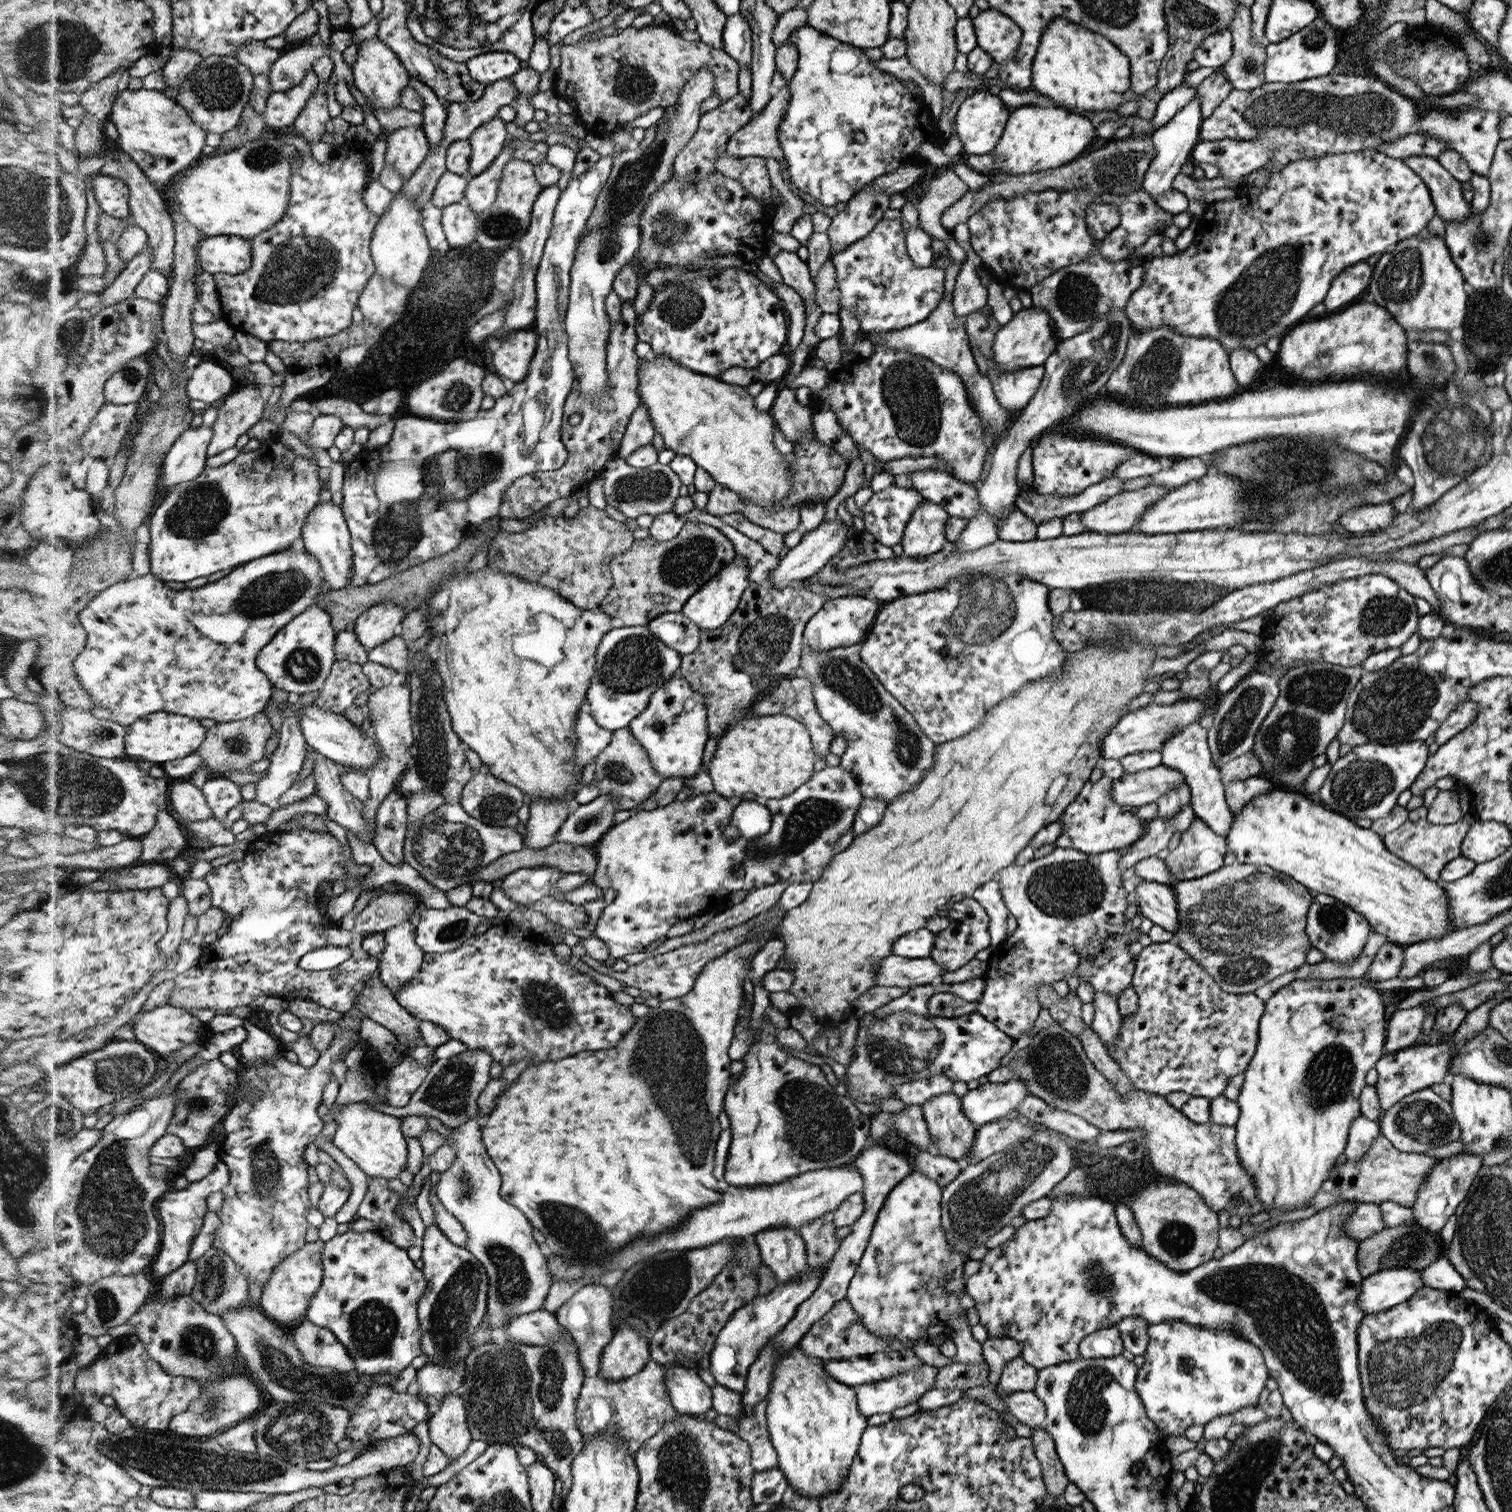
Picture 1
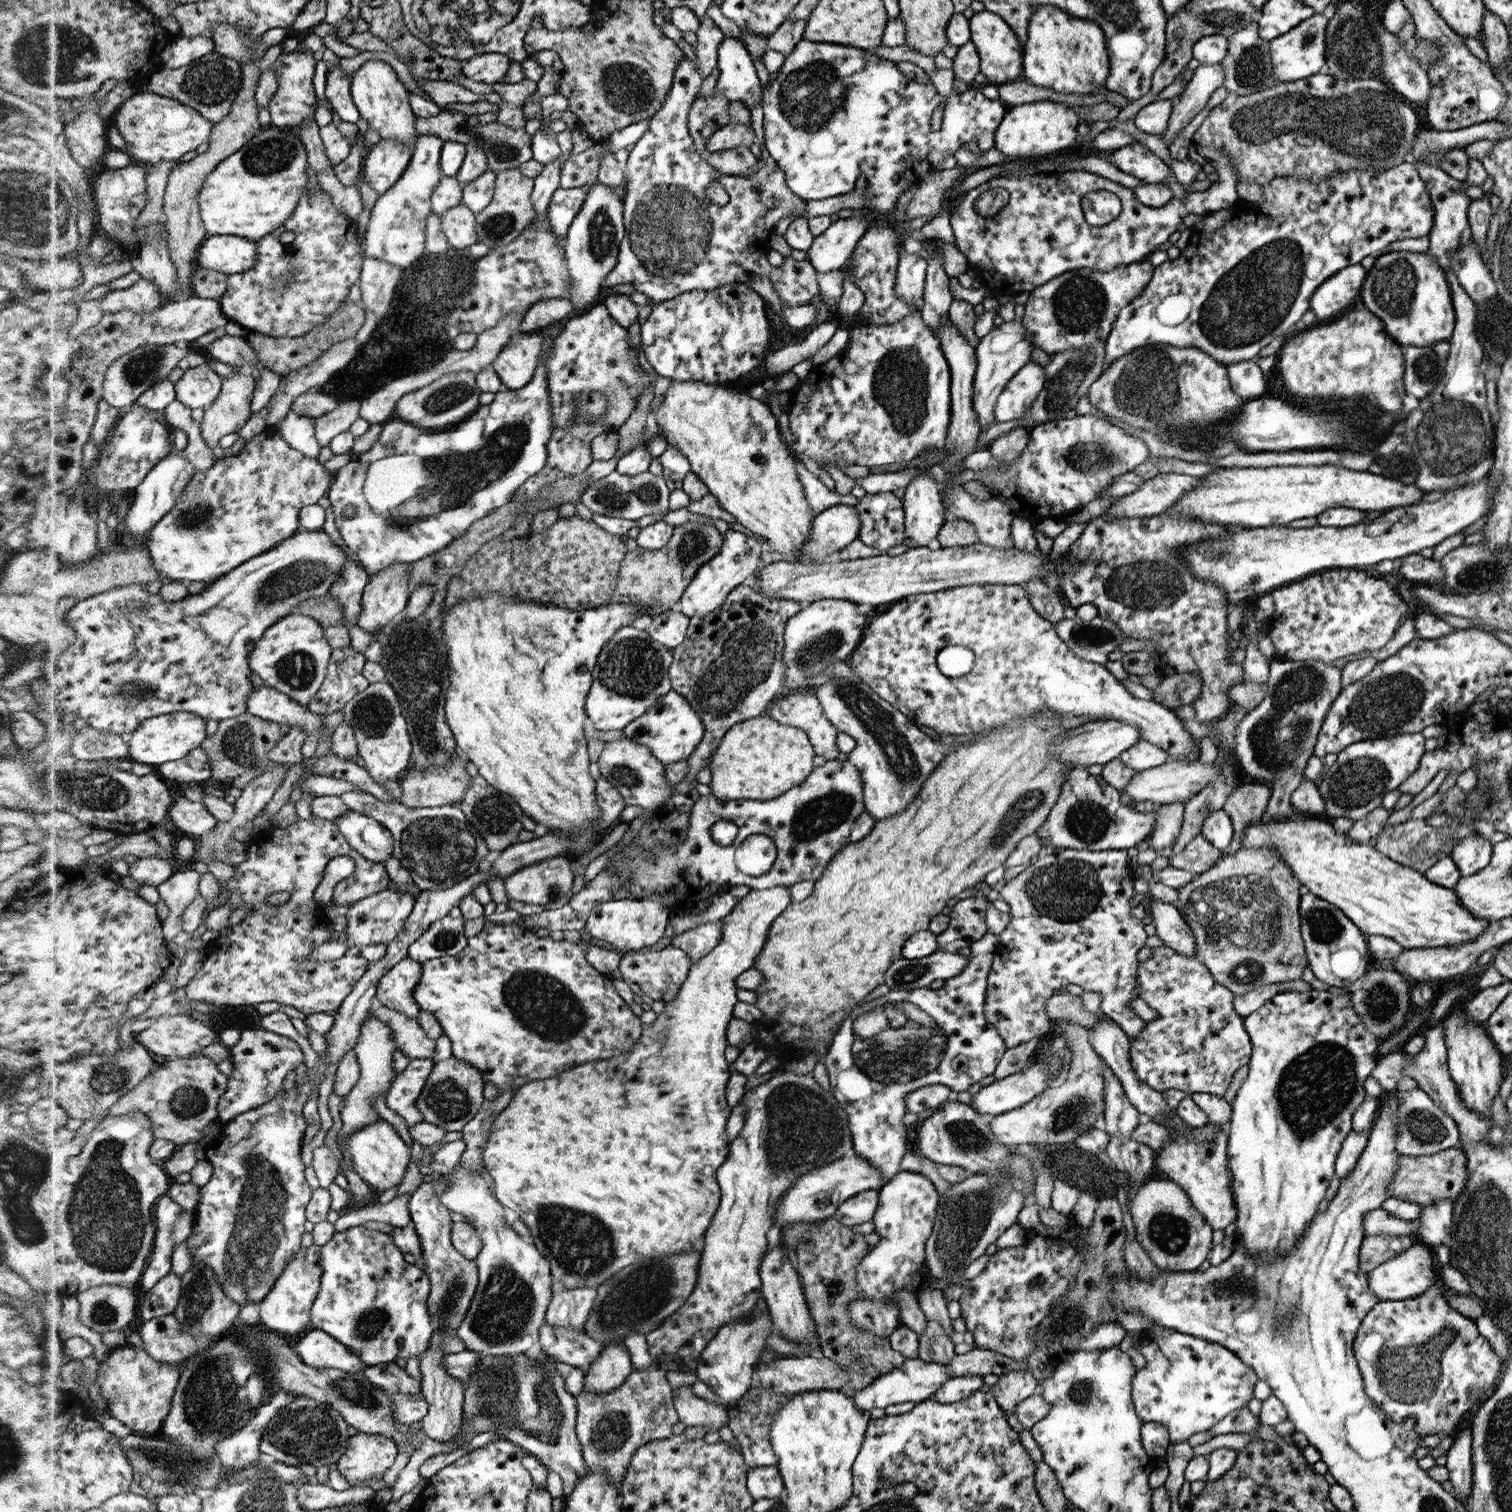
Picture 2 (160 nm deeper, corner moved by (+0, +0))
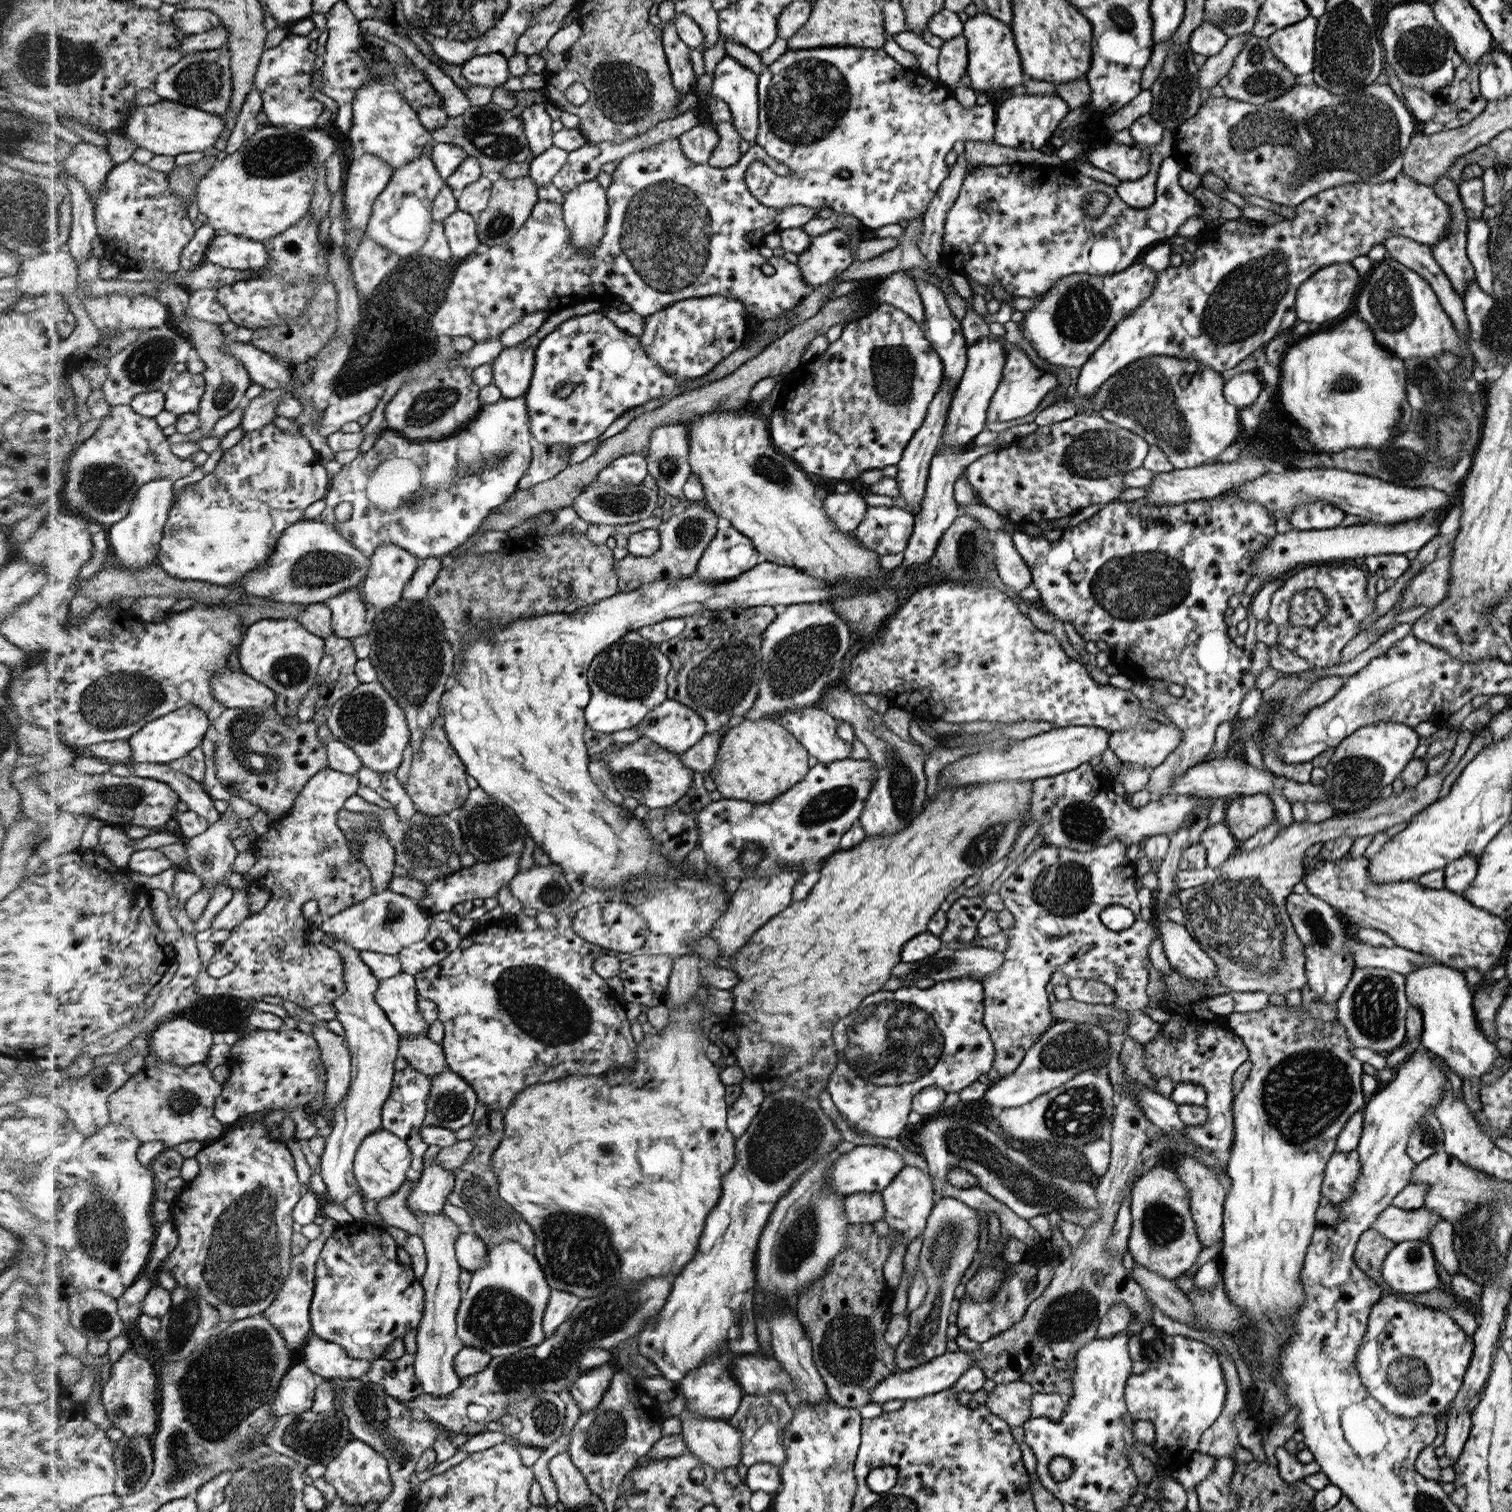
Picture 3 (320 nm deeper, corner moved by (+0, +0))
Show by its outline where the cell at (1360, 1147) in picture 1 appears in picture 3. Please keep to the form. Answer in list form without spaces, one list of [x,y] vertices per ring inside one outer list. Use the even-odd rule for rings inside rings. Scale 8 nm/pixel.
[[[1357,1149],[1334,1152],[1324,1169],[1321,1193],[1333,1207],[1338,1207],[1353,1193],[1355,1182],[1361,1173]]]

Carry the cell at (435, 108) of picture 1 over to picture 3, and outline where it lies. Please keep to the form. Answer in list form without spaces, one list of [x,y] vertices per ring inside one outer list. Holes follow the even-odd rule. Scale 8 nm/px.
[[[430,154],[419,156],[396,170],[387,188],[375,198],[370,222],[366,228],[369,237],[378,243],[378,246],[400,258],[410,257],[420,252],[431,234],[431,227],[434,226],[431,210],[436,195],[445,183],[446,178],[440,176],[439,169]]]

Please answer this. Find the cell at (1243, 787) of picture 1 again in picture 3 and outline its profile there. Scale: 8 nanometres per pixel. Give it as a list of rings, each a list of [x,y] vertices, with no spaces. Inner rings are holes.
[[[1265,794],[1228,799],[1225,806],[1224,821],[1239,843],[1266,828],[1273,818],[1275,806],[1272,799]]]

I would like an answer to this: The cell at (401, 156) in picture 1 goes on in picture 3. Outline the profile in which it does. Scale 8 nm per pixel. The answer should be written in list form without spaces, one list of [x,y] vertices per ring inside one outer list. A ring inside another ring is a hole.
[[[364,153],[360,158],[353,158],[346,184],[342,186],[348,229],[366,230],[375,198],[387,188],[393,174],[391,164],[379,156]]]

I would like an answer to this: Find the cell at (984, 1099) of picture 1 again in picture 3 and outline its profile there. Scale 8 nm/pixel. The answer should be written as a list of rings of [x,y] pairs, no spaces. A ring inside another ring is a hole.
[[[1057,1020],[1054,1027],[1050,1027],[1040,1035],[1039,1042],[1031,1046],[1024,1055],[1023,1063],[1012,1075],[989,1085],[983,1100],[989,1108],[995,1110],[1019,1107],[1072,1081],[1074,1076],[1082,1072],[1106,1067],[1112,1051],[1108,1036],[1110,1034],[1107,1029],[1100,1025]]]

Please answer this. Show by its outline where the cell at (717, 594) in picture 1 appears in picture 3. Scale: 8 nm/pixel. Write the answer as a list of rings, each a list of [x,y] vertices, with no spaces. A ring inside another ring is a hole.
[[[732,526],[722,528],[711,540],[705,554],[699,560],[699,568],[695,572],[700,576],[700,580],[704,580],[706,584],[714,586],[714,584],[724,584],[728,580],[734,580],[739,574],[745,573],[747,570],[754,568],[758,564],[758,554],[756,547],[752,541]]]

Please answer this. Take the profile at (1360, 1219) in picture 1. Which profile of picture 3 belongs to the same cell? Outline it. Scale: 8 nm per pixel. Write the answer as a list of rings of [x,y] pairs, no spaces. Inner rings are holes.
[[[1391,1205],[1376,1217],[1372,1228],[1395,1243],[1426,1240],[1433,1225],[1440,1219],[1440,1215],[1424,1206],[1418,1210],[1402,1210]]]

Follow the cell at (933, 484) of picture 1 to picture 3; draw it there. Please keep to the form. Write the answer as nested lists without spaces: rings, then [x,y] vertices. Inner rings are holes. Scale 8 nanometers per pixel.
[[[998,530],[992,535],[994,562],[1002,583],[1020,594],[1032,584],[1031,567],[1018,554],[1010,534]]]

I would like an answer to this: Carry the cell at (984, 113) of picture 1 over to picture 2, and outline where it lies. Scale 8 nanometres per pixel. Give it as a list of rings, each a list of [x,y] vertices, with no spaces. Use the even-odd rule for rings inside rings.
[[[802,40],[794,46],[788,56],[785,56],[783,65],[777,73],[769,74],[769,81],[763,88],[762,112],[764,113],[763,129],[765,147],[767,148],[770,158],[777,162],[777,165],[785,172],[785,183],[791,188],[791,191],[805,201],[817,201],[831,199],[842,195],[850,195],[859,186],[860,182],[864,182],[864,194],[870,198],[870,202],[866,204],[866,208],[880,212],[880,214],[890,214],[898,206],[898,200],[909,190],[912,194],[917,188],[924,184],[929,176],[936,174],[941,170],[942,162],[949,156],[952,156],[962,144],[968,142],[976,142],[976,146],[981,151],[986,152],[995,146],[995,132],[999,128],[999,124],[1003,122],[1004,116],[1007,115],[1008,106],[1001,100],[988,100],[980,90],[968,89],[957,95],[950,93],[948,96],[942,96],[933,83],[922,84],[910,80],[898,68],[896,60],[886,60],[884,56],[877,56],[876,52],[864,51],[864,48],[848,47],[842,44],[833,43],[816,43],[815,41]],[[944,100],[944,116],[941,120],[941,128],[933,130],[931,128],[931,119],[934,110],[940,107],[940,103]]]

